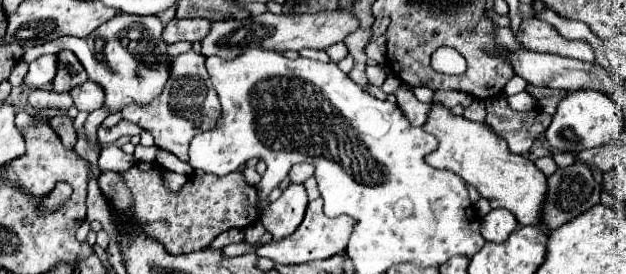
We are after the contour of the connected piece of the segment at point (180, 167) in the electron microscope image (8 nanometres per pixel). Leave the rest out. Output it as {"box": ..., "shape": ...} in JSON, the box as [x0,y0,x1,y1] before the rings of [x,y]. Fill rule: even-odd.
{"box":[155,149,193,177],"shape":[[[159,149],[159,151],[157,151],[157,159],[155,159],[155,161],[157,161],[161,167],[169,169],[169,171],[175,171],[175,173],[181,173],[181,175],[187,175],[187,177],[193,175],[193,169],[191,169],[191,165],[189,165],[187,161],[177,159],[173,153],[169,153],[169,151],[165,151],[165,149]]]}

